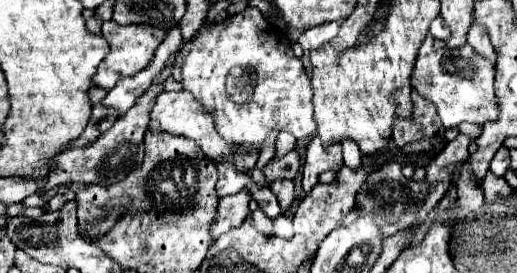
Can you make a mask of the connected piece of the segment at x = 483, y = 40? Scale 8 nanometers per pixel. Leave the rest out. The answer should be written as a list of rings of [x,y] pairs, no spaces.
[[[477,22],[471,26],[469,34],[467,34],[467,42],[475,48],[477,54],[489,58],[491,62],[495,62],[495,50],[491,46],[491,40],[489,40],[489,34],[487,34],[487,28],[485,26],[479,26]]]

